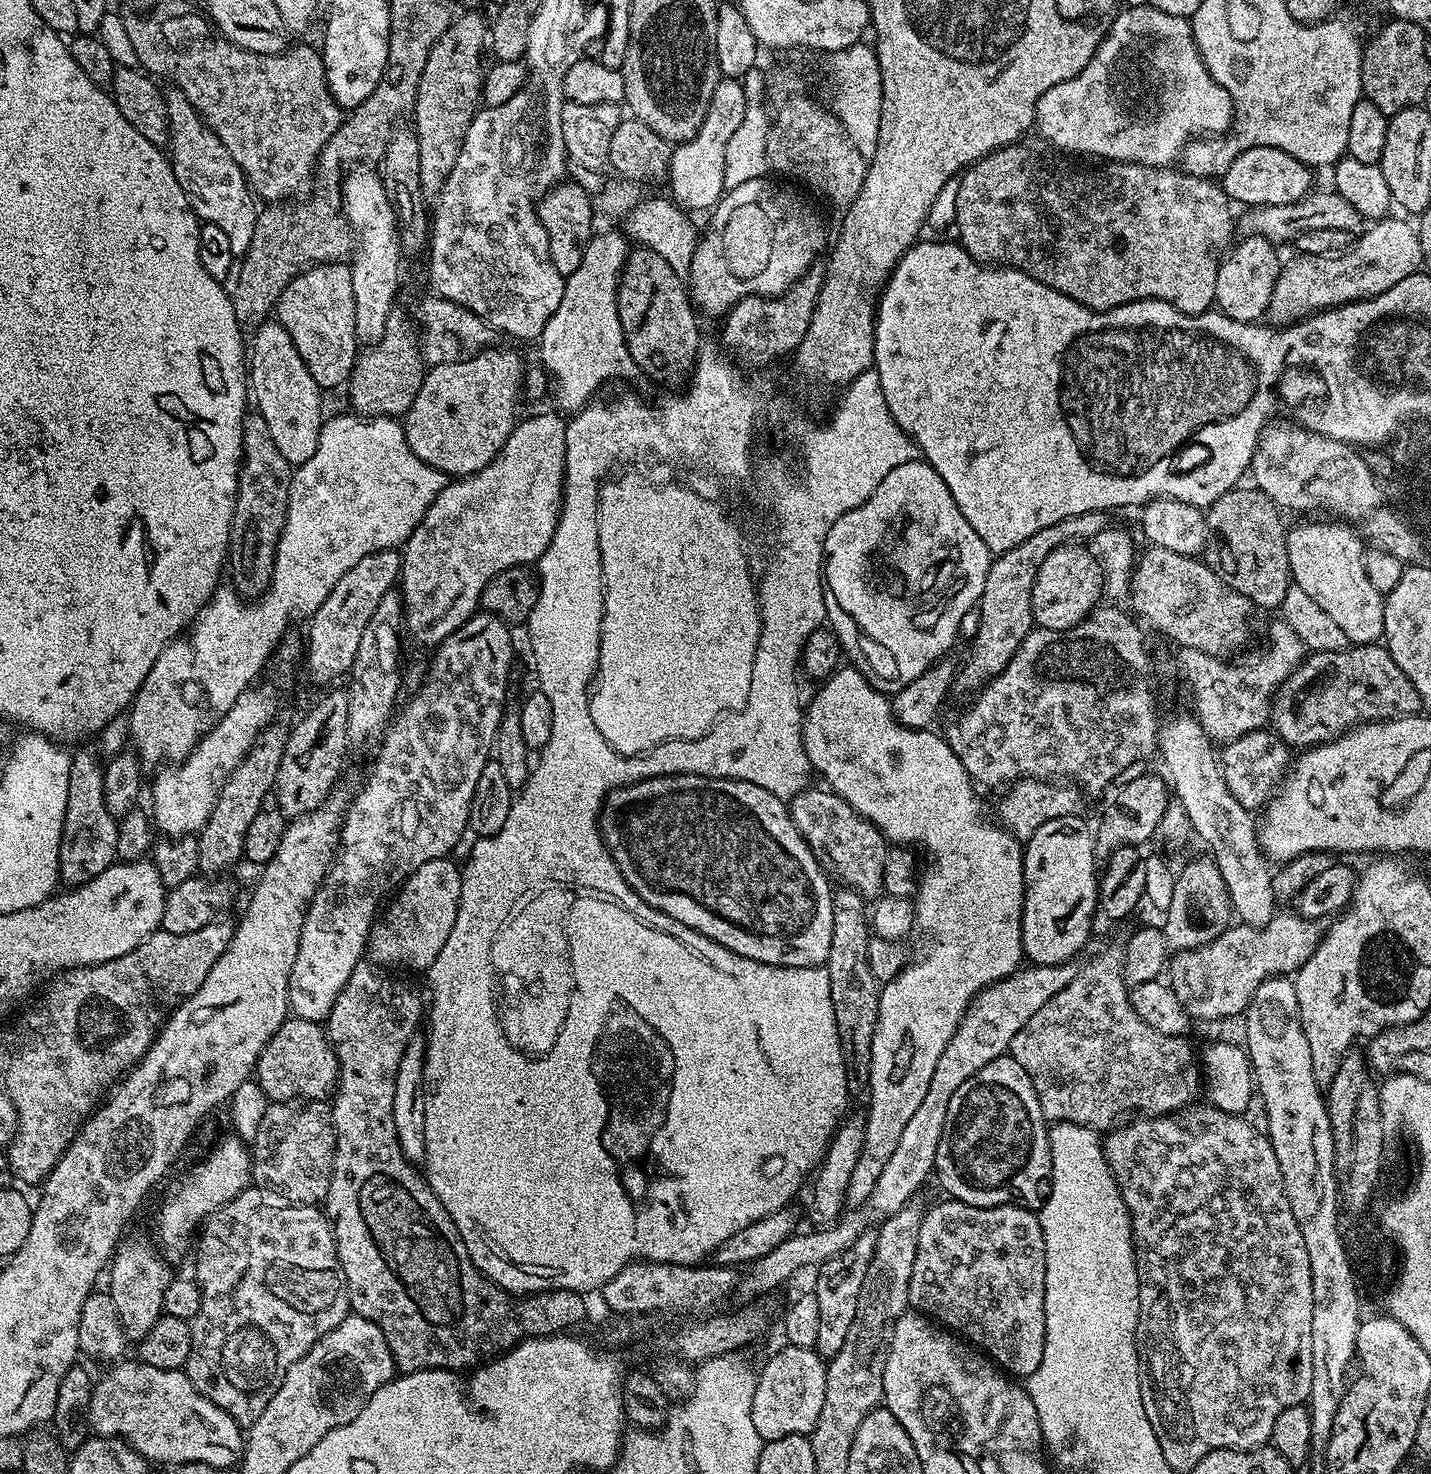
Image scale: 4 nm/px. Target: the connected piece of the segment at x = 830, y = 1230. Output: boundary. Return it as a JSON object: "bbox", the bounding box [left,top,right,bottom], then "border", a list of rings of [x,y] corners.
{"bbox":[743,958,1082,1294],"border":[[[1073,958],[1065,964],[1038,964],[1024,966],[1011,972],[1006,978],[994,982],[982,989],[977,995],[968,1012],[962,1018],[954,1038],[942,1050],[942,1058],[938,1058],[938,1066],[934,1066],[934,1074],[930,1078],[930,1087],[922,1097],[918,1110],[910,1117],[910,1122],[902,1129],[898,1146],[894,1154],[886,1162],[878,1183],[860,1208],[854,1208],[841,1215],[837,1222],[821,1227],[816,1232],[804,1232],[791,1235],[788,1240],[774,1248],[754,1262],[752,1273],[743,1277],[745,1284],[754,1294],[768,1294],[771,1288],[784,1284],[799,1268],[819,1266],[834,1259],[842,1250],[846,1250],[860,1236],[869,1231],[868,1228],[879,1225],[888,1217],[898,1214],[898,1210],[909,1207],[913,1203],[912,1195],[933,1175],[936,1167],[936,1151],[938,1142],[942,1142],[942,1130],[946,1126],[946,1110],[950,1110],[950,1098],[958,1091],[958,1086],[966,1082],[966,1078],[974,1078],[982,1066],[994,1062],[994,1058],[1005,1055],[1011,1049],[1014,1034],[1058,994],[1058,990],[1066,990],[1074,978],[1078,978],[1082,967],[1079,959]]]}

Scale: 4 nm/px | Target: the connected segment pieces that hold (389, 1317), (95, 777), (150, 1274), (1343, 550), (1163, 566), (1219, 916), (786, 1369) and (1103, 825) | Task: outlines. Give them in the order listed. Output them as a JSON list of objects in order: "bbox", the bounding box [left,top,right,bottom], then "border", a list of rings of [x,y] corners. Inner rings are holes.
[{"bbox":[322,962,588,1374],"border":[[[361,962],[354,970],[354,974],[350,974],[350,982],[346,982],[342,994],[338,994],[338,1002],[334,1002],[334,1010],[330,1010],[326,1021],[326,1035],[328,1041],[332,1043],[332,1047],[336,1049],[336,1060],[340,1063],[340,1074],[334,1089],[334,1099],[331,1101],[331,1103],[333,1102],[332,1112],[330,1111],[330,1119],[334,1125],[334,1135],[336,1137],[336,1149],[334,1150],[334,1162],[332,1163],[330,1190],[328,1191],[328,1197],[322,1201],[322,1204],[326,1209],[326,1215],[336,1239],[336,1253],[338,1254],[338,1262],[342,1266],[342,1274],[346,1278],[351,1311],[355,1315],[374,1322],[382,1330],[382,1334],[386,1338],[386,1346],[390,1346],[390,1354],[394,1358],[397,1369],[404,1374],[421,1372],[431,1368],[472,1370],[510,1351],[522,1341],[531,1340],[534,1336],[555,1336],[565,1330],[575,1329],[572,1328],[575,1324],[583,1322],[584,1315],[588,1312],[588,1304],[583,1300],[585,1297],[581,1293],[562,1290],[561,1288],[554,1292],[538,1292],[525,1295],[523,1298],[517,1298],[515,1295],[499,1288],[497,1284],[492,1283],[474,1266],[474,1262],[462,1242],[459,1230],[454,1226],[450,1214],[446,1214],[442,1202],[438,1202],[438,1198],[432,1193],[432,1188],[428,1185],[427,1179],[421,1175],[413,1161],[404,1157],[404,1152],[400,1149],[400,1143],[398,1142],[398,1134],[394,1130],[395,1075],[398,1074],[398,1064],[402,1059],[403,1051],[406,1050],[410,1040],[417,1035],[416,1027],[419,1024],[421,1027],[422,1008],[420,1012],[419,994],[410,985],[403,984],[396,976],[399,975],[385,970],[375,962]]]},{"bbox":[60,752,118,886],"border":[[[92,752],[71,753],[70,790],[66,790],[66,818],[60,843],[60,880],[68,886],[85,884],[117,863],[118,820],[106,810],[102,760]]]},{"bbox":[106,1239,174,1342],"border":[[[121,1239],[110,1261],[106,1272],[106,1291],[114,1302],[114,1310],[118,1314],[118,1322],[124,1327],[125,1337],[129,1341],[139,1342],[160,1321],[164,1312],[166,1286],[170,1286],[174,1272],[167,1268],[169,1265],[161,1259],[153,1245],[152,1249],[144,1240],[128,1239]]]},{"bbox":[1286,524,1384,645],"border":[[[1300,524],[1297,528],[1289,527],[1286,535],[1292,584],[1306,590],[1330,614],[1331,620],[1345,632],[1349,645],[1377,643],[1384,634],[1384,596],[1366,578],[1366,544],[1357,529],[1355,532],[1344,524]]]},{"bbox":[1130,546,1254,658],"border":[[[1155,546],[1145,549],[1145,552],[1143,549],[1139,553],[1130,577],[1130,601],[1132,600],[1133,608],[1131,611],[1141,621],[1150,622],[1162,635],[1169,636],[1174,643],[1181,644],[1184,650],[1205,652],[1207,656],[1221,658],[1239,653],[1239,648],[1248,640],[1248,615],[1254,612],[1254,605],[1245,596],[1238,594],[1238,590],[1226,586],[1203,559],[1174,554],[1174,550]]]},{"bbox":[1162,855,1234,954],"border":[[[1211,855],[1196,856],[1181,872],[1175,873],[1170,906],[1162,912],[1162,918],[1164,937],[1172,954],[1201,948],[1230,927],[1234,920],[1231,898]]]},{"bbox":[750,1343,828,1442],"border":[[[785,1343],[759,1369],[754,1390],[754,1402],[750,1406],[750,1418],[754,1422],[754,1430],[758,1430],[761,1441],[767,1442],[786,1438],[787,1436],[808,1436],[818,1422],[818,1414],[822,1414],[822,1402],[826,1402],[826,1374],[828,1366],[825,1357],[819,1356],[815,1348],[803,1348]]]},{"bbox":[1094,774,1170,862],"border":[[[1151,774],[1134,778],[1134,782],[1120,784],[1115,792],[1116,804],[1110,805],[1101,814],[1100,825],[1097,823],[1094,828],[1096,837],[1094,850],[1096,859],[1100,862],[1106,862],[1110,858],[1110,854],[1114,854],[1114,850],[1140,846],[1143,845],[1143,840],[1150,839],[1152,835],[1155,837],[1160,827],[1160,820],[1170,803],[1169,785]]]}]

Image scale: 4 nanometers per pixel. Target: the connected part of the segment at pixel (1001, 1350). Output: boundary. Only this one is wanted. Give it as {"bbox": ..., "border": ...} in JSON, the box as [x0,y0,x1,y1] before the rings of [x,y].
{"bbox":[908,1198,1046,1378],"border":[[[944,1198],[941,1204],[933,1206],[929,1212],[923,1213],[918,1230],[918,1248],[914,1258],[914,1274],[910,1274],[910,1290],[908,1303],[915,1311],[939,1322],[945,1329],[959,1334],[967,1343],[983,1352],[993,1364],[999,1366],[1009,1377],[1027,1378],[1042,1366],[1042,1350],[1046,1342],[1046,1314],[1044,1299],[1046,1298],[1046,1242],[1042,1234],[1040,1217],[1033,1209],[1020,1208],[1017,1204],[1003,1204],[993,1208],[970,1206],[961,1200]]]}

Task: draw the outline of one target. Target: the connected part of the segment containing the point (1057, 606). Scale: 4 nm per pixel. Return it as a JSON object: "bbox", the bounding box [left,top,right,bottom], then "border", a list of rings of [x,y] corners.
{"bbox":[1032,543,1101,632],"border":[[[1083,543],[1058,546],[1038,566],[1032,591],[1032,618],[1036,628],[1065,632],[1078,626],[1101,603],[1100,564]]]}

